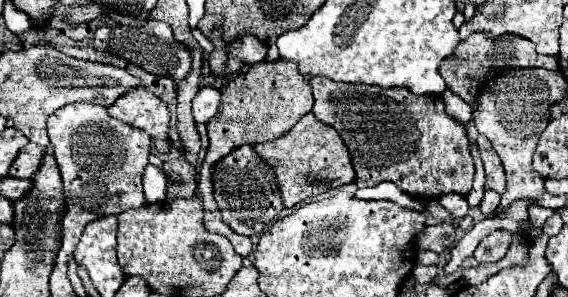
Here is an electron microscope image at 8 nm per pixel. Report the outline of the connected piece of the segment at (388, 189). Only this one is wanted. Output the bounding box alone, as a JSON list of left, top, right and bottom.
[356,182,424,212]

